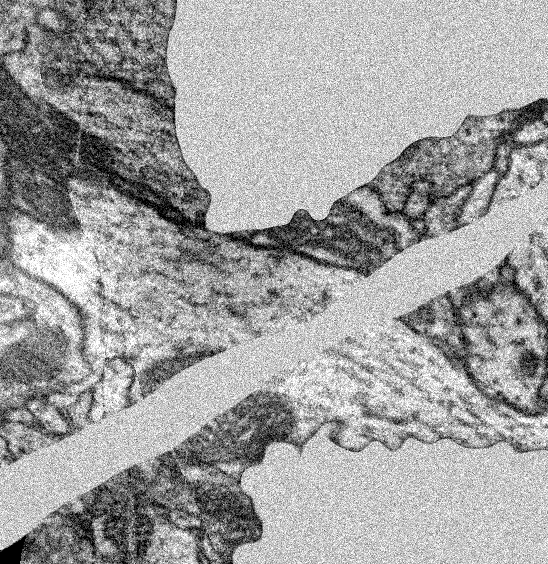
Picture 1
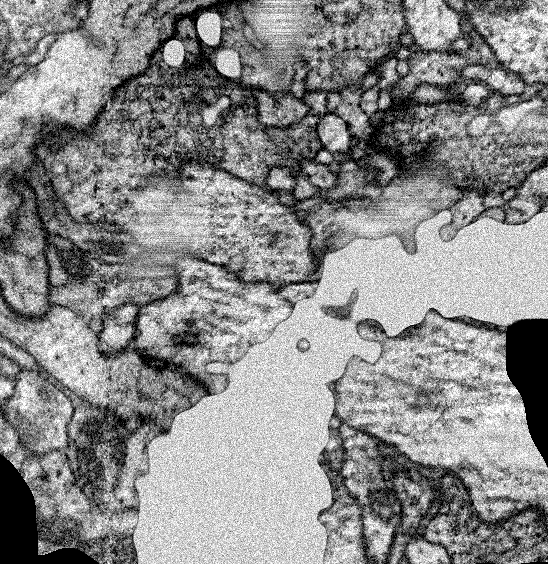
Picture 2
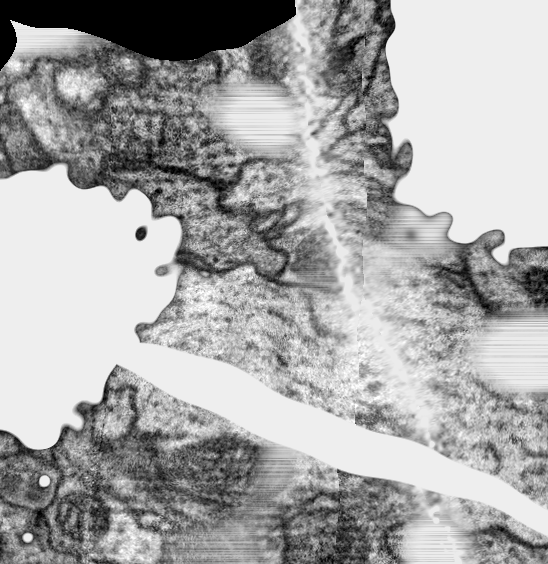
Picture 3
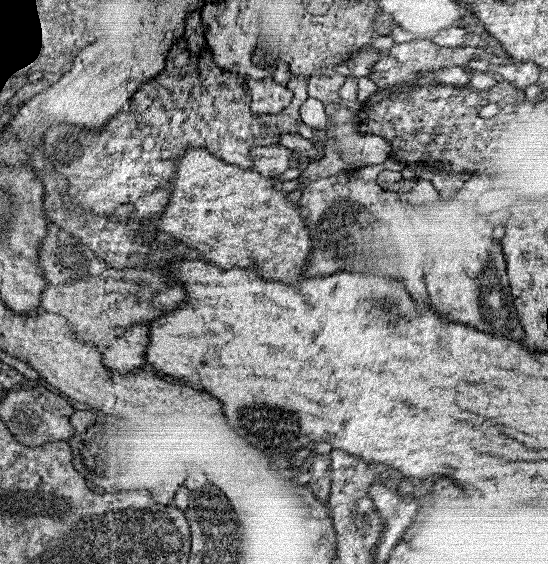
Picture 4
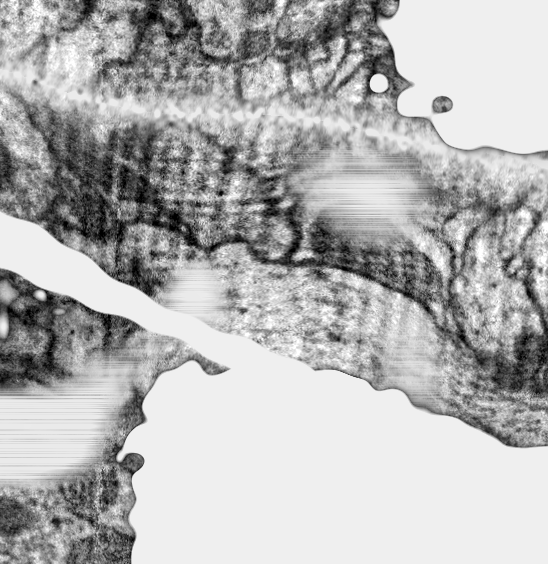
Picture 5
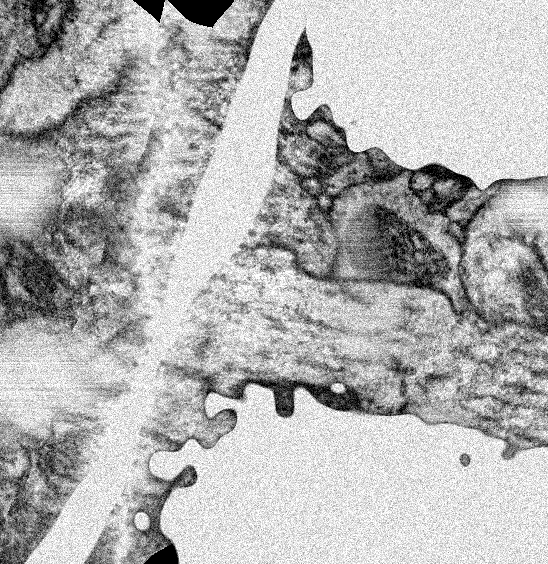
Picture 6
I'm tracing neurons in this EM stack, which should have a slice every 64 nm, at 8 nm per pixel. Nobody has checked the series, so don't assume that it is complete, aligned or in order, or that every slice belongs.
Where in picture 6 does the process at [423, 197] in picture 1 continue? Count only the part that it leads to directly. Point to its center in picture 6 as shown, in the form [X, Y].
[477, 195]

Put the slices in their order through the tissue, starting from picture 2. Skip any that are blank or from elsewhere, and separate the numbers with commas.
2, 4, 6, 5, 3, 1

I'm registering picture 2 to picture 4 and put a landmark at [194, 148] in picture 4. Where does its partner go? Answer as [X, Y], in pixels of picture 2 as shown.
[191, 152]

